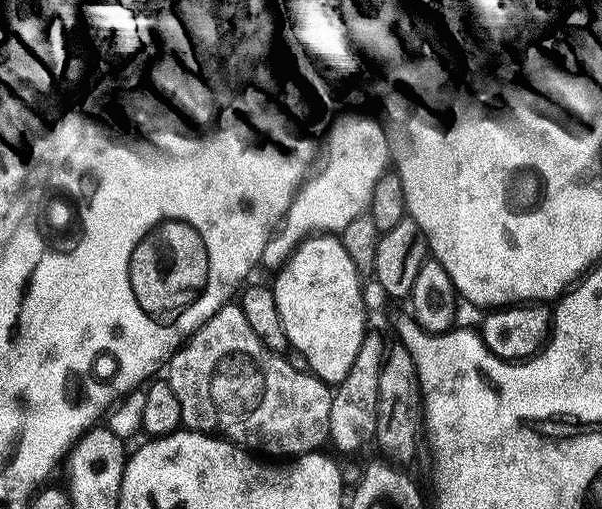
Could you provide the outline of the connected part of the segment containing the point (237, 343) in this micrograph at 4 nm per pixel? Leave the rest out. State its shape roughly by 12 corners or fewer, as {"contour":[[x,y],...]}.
{"contour":[[225,304],[168,365],[183,425],[319,451],[331,385]]}

